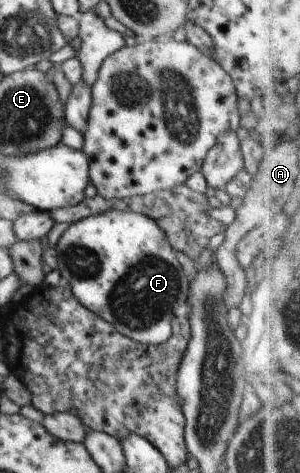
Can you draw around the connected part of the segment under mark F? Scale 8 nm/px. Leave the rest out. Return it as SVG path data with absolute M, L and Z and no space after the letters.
M109 210L70 225L54 247L61 278L66 279L74 298L86 310L138 344L159 345L171 337L174 307L186 303L190 278L186 277L164 231L154 219L139 212Z

